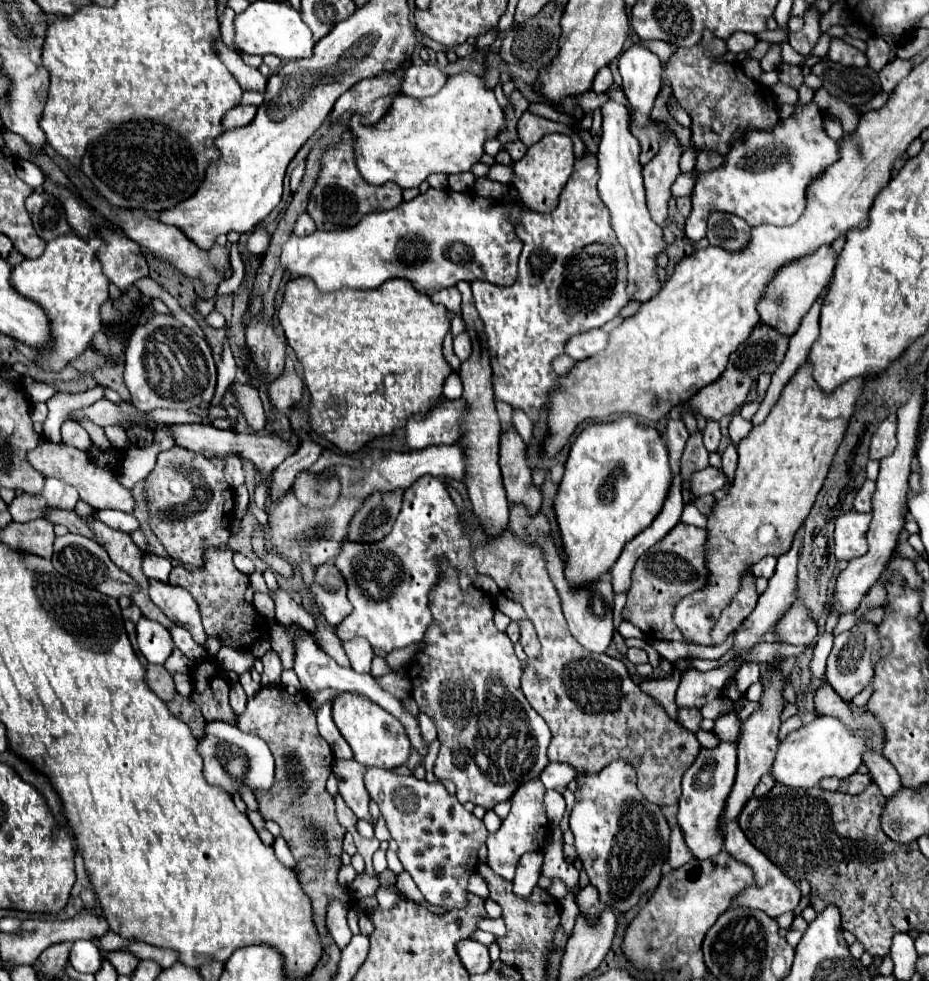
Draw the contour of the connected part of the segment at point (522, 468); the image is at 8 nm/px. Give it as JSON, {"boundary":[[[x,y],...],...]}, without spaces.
{"boundary":[[[515,429],[501,433],[499,467],[509,503],[523,505],[529,515],[535,515],[541,509],[541,491],[531,483],[525,443]]]}

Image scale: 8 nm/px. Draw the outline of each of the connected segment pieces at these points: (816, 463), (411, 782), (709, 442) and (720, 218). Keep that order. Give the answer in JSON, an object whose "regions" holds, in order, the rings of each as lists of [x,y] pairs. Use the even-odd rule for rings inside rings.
{"regions":[[[[801,365],[785,385],[779,401],[763,425],[753,427],[739,443],[739,467],[727,495],[715,501],[707,515],[707,585],[683,597],[673,621],[687,643],[713,647],[711,629],[733,595],[741,589],[741,579],[761,557],[779,557],[789,551],[795,531],[803,525],[813,501],[827,477],[833,453],[837,451],[853,405],[863,391],[863,379],[851,379],[833,393],[823,393],[813,381],[811,365]]],[[[367,767],[365,787],[367,787],[371,799],[379,805],[381,817],[385,819],[391,837],[399,845],[397,855],[399,855],[405,871],[411,873],[413,881],[421,889],[423,897],[431,905],[437,905],[443,909],[465,907],[467,905],[467,899],[465,899],[467,881],[469,881],[469,875],[473,875],[475,867],[477,867],[477,849],[479,849],[479,845],[485,843],[485,837],[487,837],[487,829],[485,829],[483,821],[477,819],[473,813],[469,813],[457,801],[455,795],[449,795],[441,783],[427,783],[427,781],[415,779],[413,775],[401,777],[393,771],[387,771],[387,769]]],[[[707,421],[707,427],[703,431],[703,445],[709,453],[715,453],[717,451],[717,445],[719,445],[719,439],[721,439],[721,431],[719,431],[719,423],[717,421]]],[[[713,213],[709,217],[707,239],[715,247],[737,253],[739,249],[745,249],[747,241],[751,241],[751,227],[737,215]]]]}

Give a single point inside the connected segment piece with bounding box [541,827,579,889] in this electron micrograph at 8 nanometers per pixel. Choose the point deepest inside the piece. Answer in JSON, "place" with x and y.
{"place":[554,866]}

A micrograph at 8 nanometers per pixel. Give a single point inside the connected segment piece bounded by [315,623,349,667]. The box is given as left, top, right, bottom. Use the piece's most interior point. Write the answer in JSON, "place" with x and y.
{"place":[326,638]}

